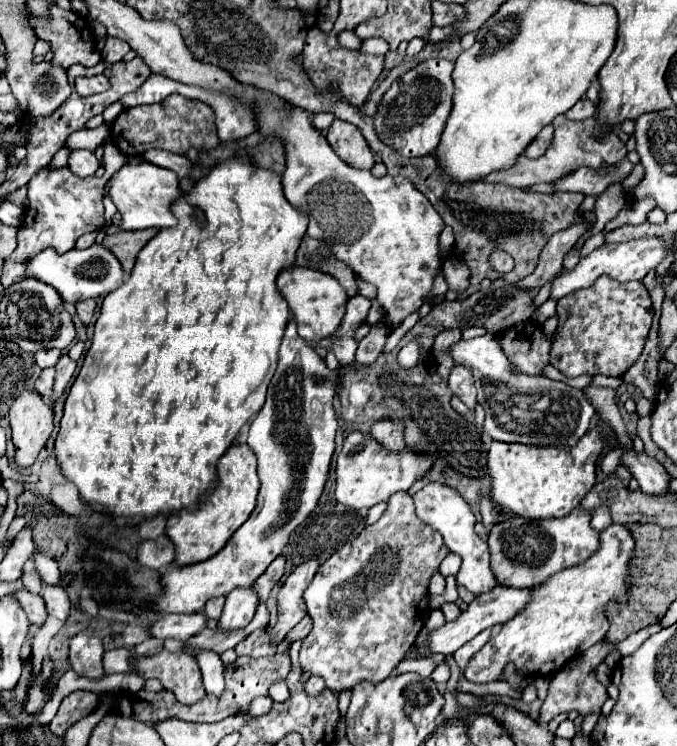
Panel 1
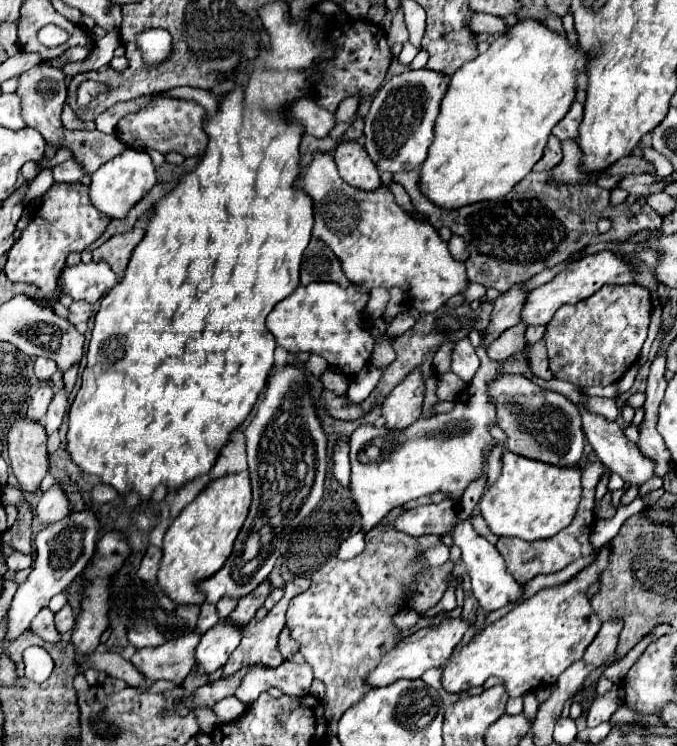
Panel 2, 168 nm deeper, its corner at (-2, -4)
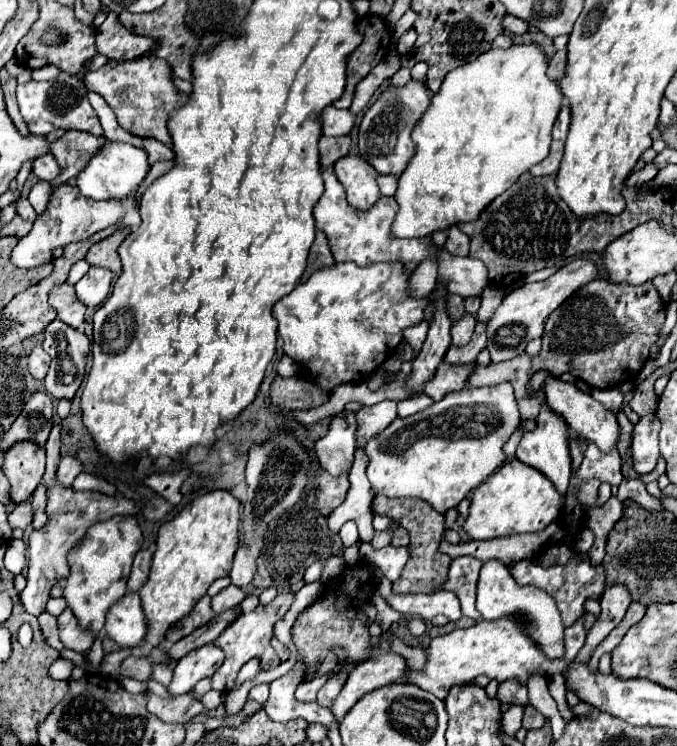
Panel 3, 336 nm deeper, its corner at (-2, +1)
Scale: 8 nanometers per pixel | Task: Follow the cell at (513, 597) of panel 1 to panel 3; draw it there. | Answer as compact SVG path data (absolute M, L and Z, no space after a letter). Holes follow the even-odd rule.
M384 652L374 660L360 662L348 676L342 692L338 694L336 702L332 704L332 714L336 722L340 722L346 712L368 692L378 690L382 686L400 682L404 678L406 662L402 656L394 652Z

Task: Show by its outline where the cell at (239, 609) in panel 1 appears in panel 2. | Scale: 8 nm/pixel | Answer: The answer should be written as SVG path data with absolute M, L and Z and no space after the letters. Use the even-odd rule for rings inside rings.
M220 619L212 629L208 629L200 645L196 647L196 669L212 673L218 667L222 667L230 653L238 647L242 639L242 627L236 627L234 623L228 623L228 619Z

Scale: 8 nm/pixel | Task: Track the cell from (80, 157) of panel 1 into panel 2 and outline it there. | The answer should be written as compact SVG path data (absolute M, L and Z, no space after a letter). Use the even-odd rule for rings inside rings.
M74 159L54 167L54 179L60 183L78 183L82 177L84 177L84 167L80 167L80 163L76 163Z

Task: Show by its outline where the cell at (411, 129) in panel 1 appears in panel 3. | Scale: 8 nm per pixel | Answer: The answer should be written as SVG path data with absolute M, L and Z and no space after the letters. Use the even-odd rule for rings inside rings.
M410 82L404 88L388 86L378 100L366 110L362 122L360 122L360 142L358 142L358 154L374 168L378 174L394 174L400 176L410 162L416 146L410 138L416 122L422 118L426 108L430 106L430 94L428 88L420 82Z

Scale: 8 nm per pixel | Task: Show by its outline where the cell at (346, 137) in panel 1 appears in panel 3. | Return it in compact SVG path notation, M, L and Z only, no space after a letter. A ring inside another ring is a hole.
M344 156L340 162L336 162L334 172L340 180L340 184L346 190L348 204L354 210L368 210L376 200L380 198L378 184L376 184L376 170L364 162L360 156Z

